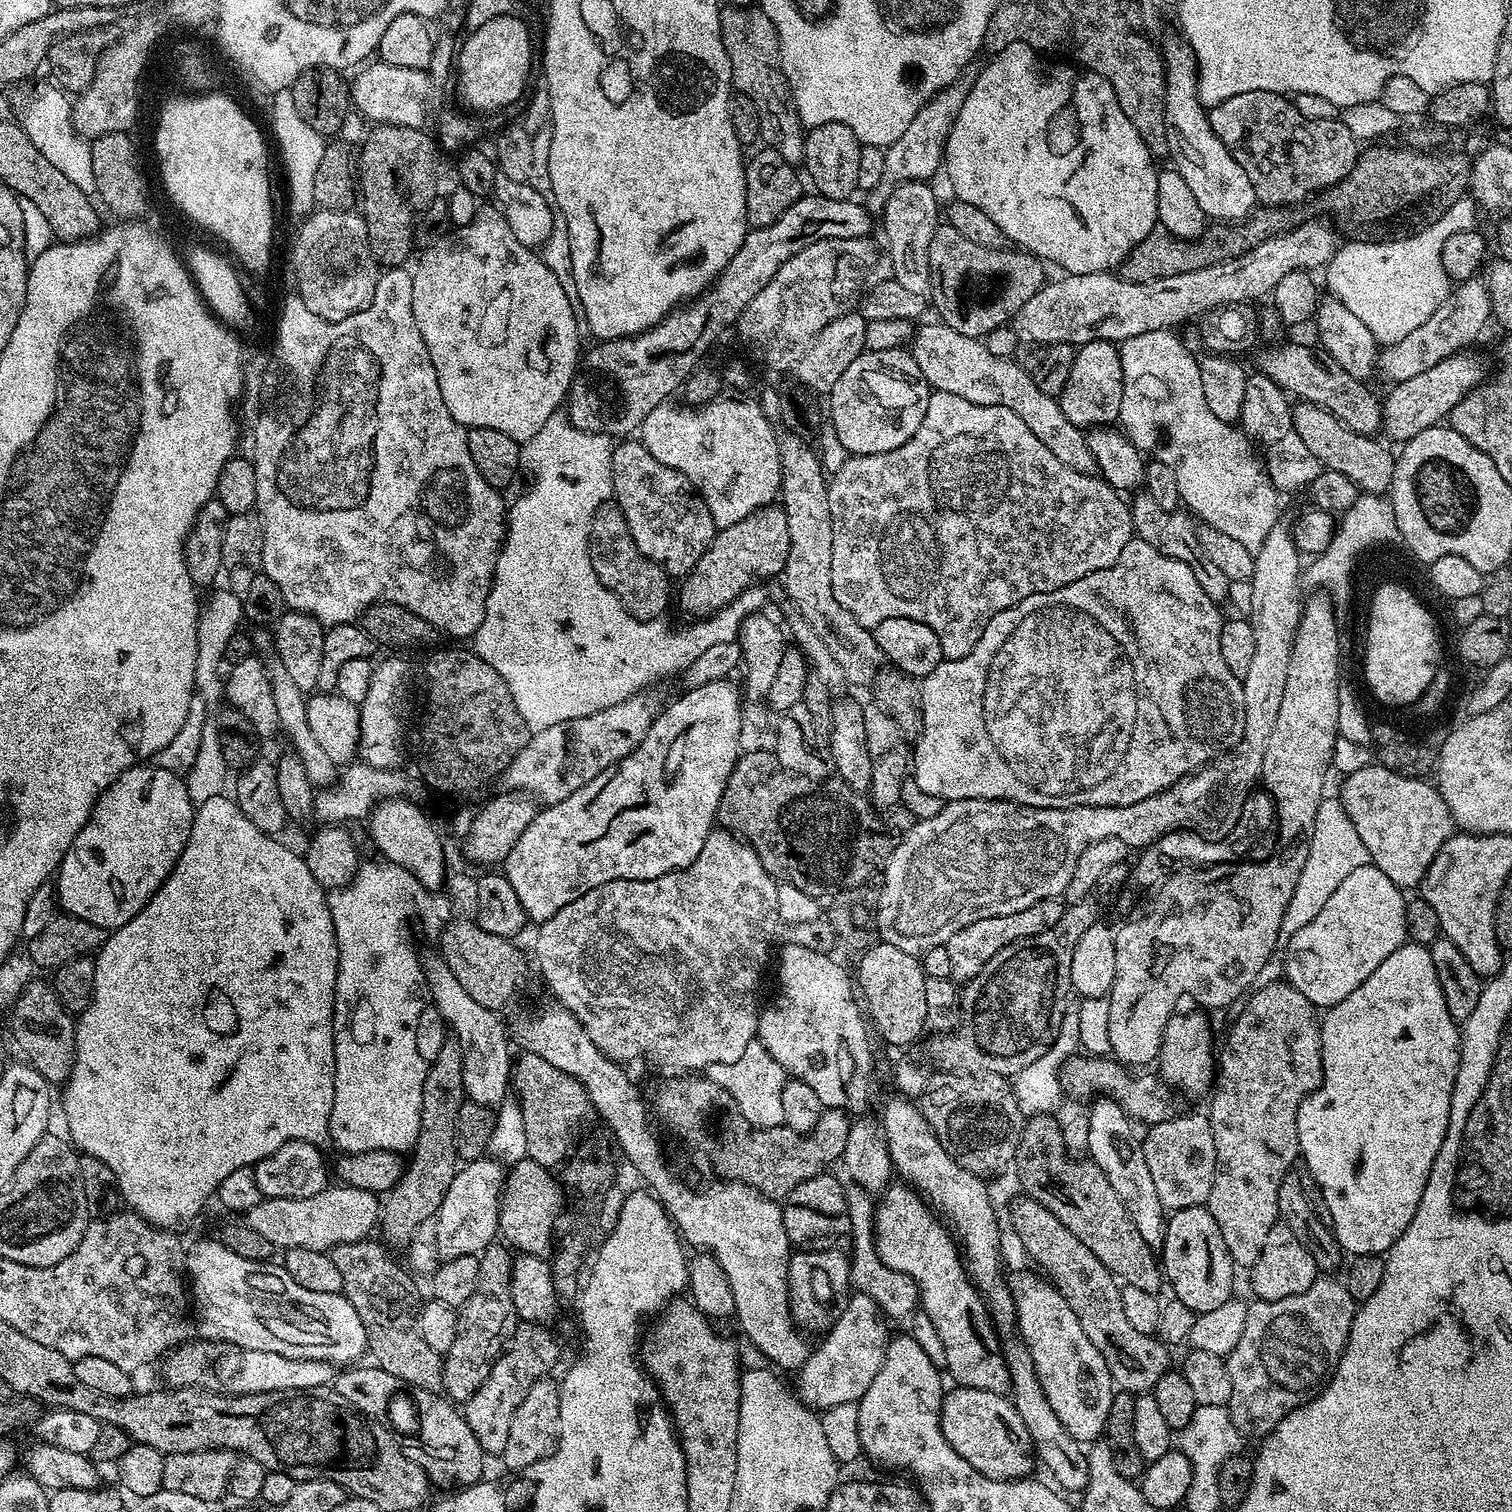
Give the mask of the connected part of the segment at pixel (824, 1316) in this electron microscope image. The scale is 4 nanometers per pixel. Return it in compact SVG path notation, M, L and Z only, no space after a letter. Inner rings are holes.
M820 1246L793 1251L788 1259L788 1304L792 1307L792 1318L796 1321L797 1328L808 1334L824 1334L835 1323L837 1309L828 1308L828 1304L839 1305L842 1298L849 1295L853 1265L847 1251L816 1247Z

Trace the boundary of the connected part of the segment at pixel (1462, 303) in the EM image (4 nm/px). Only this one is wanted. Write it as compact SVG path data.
M1473 278L1471 280L1459 281L1448 293L1446 302L1418 326L1418 330L1406 334L1402 342L1381 347L1376 357L1375 371L1380 372L1389 385L1406 382L1406 378L1415 378L1430 366L1438 366L1446 358L1450 358L1455 352L1463 352L1480 336L1480 331L1487 326L1488 320L1493 319L1492 303L1488 293L1488 285L1483 279Z

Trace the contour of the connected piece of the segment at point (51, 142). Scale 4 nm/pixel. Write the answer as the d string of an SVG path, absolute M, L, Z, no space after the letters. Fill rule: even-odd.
M51 87L44 88L33 96L24 92L21 96L14 97L12 108L16 111L15 123L27 134L30 142L34 142L34 146L42 150L44 157L62 174L66 174L66 178L70 178L74 186L78 186L78 190L89 194L95 193L94 166L89 141L76 135L72 125L72 105L69 97L59 87Z

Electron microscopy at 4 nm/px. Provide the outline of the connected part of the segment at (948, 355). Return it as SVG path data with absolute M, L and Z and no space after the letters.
M942 322L935 323L921 323L910 341L912 357L914 362L918 362L918 370L922 370L929 389L958 394L958 398L966 398L966 402L974 402L978 406L1003 406L1006 410L1014 410L1014 414L1030 426L1030 434L1034 434L1034 438L1038 438L1038 442L1042 442L1058 462L1066 462L1066 466L1079 472L1092 474L1097 471L1085 429L1074 426L1074 422L1062 414L1057 397L1038 390L1032 381L1032 373L1022 370L1015 359L990 354L986 344L977 337L958 334L958 330L950 330L950 326Z

